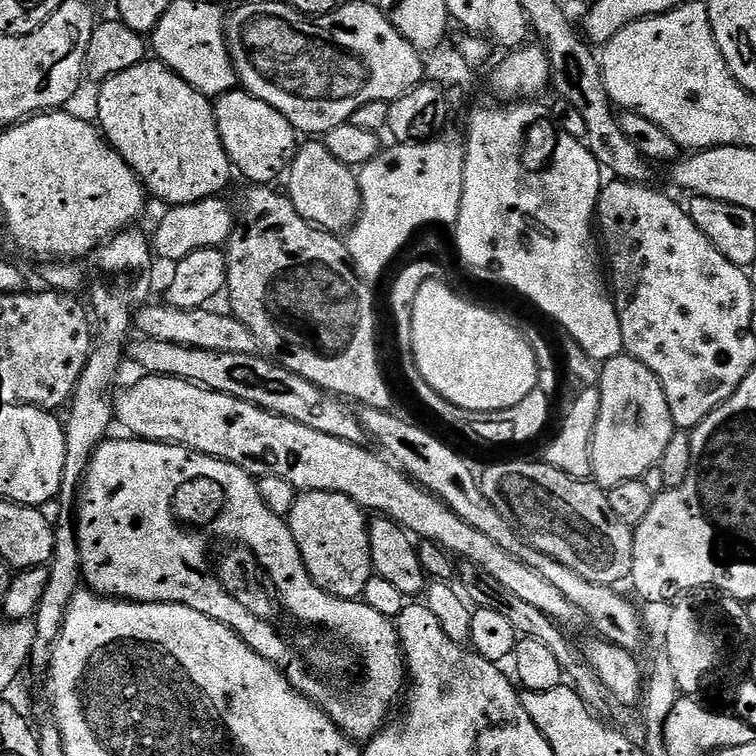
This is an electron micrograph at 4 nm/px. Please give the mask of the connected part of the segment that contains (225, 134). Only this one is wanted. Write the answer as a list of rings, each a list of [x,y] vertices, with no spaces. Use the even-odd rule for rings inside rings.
[[[233,90],[219,97],[214,107],[218,134],[233,169],[239,175],[241,172],[249,185],[275,185],[275,180],[287,173],[289,164],[296,156],[298,133],[294,125],[285,116],[278,114],[274,106],[243,90]]]

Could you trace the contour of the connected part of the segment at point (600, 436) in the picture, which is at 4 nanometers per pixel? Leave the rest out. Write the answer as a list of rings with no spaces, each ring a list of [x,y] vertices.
[[[621,354],[603,361],[600,368],[600,413],[592,439],[592,474],[591,479],[607,490],[618,486],[618,482],[630,482],[643,478],[651,467],[659,465],[670,438],[678,431],[662,390],[662,382],[642,362],[633,356]]]

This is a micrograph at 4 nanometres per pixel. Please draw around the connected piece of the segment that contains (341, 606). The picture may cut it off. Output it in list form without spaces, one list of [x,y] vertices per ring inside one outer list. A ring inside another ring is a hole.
[[[139,438],[112,439],[105,439],[92,455],[74,512],[83,583],[99,596],[131,600],[134,604],[185,604],[198,610],[198,614],[206,614],[222,622],[227,628],[234,629],[244,639],[246,646],[250,646],[250,650],[254,650],[262,658],[270,661],[275,668],[280,669],[288,683],[310,702],[317,704],[343,730],[345,736],[350,736],[357,742],[371,740],[389,723],[388,715],[391,714],[400,691],[403,688],[405,691],[406,688],[404,651],[400,648],[395,623],[389,617],[378,614],[378,610],[370,610],[370,606],[365,604],[363,599],[350,601],[331,596],[313,582],[302,562],[298,542],[294,542],[294,534],[288,528],[287,519],[276,516],[274,510],[267,508],[266,502],[262,502],[259,483],[246,470],[201,452],[191,452],[181,444],[159,444],[153,440]]]

